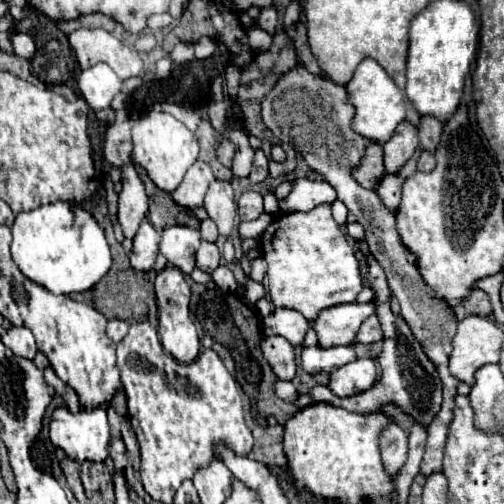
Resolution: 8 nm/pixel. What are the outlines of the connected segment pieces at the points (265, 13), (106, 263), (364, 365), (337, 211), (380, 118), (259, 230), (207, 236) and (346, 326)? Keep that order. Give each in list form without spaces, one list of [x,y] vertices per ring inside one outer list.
[[[267,6],[261,10],[261,16],[259,16],[259,26],[269,32],[269,34],[275,34],[275,26],[277,26],[277,12],[273,6]]]
[[[65,202],[43,204],[37,210],[17,214],[11,230],[11,254],[15,264],[31,282],[53,294],[85,292],[111,268],[111,254],[105,234],[95,218],[83,208],[71,208]]]
[[[357,358],[331,374],[329,388],[337,396],[353,396],[375,384],[377,368],[371,358]]]
[[[335,200],[331,206],[333,206],[333,218],[335,218],[335,222],[339,226],[347,224],[347,208],[345,208],[345,204],[341,200]]]
[[[365,58],[357,66],[351,82],[345,88],[349,94],[349,102],[355,106],[355,118],[353,118],[351,128],[357,134],[361,134],[363,138],[369,138],[377,144],[385,144],[393,136],[395,128],[401,122],[405,122],[405,112],[407,112],[405,94],[403,94],[403,90],[399,90],[395,86],[395,82],[389,78],[385,68],[377,60]]]
[[[261,214],[257,220],[241,222],[241,226],[239,226],[241,238],[259,238],[259,236],[265,232],[265,228],[271,224],[271,220],[273,220],[273,216]]]
[[[207,218],[207,220],[201,222],[201,236],[203,236],[203,240],[207,240],[207,242],[217,242],[219,232],[217,232],[217,226],[215,226],[213,220]]]
[[[373,302],[369,304],[339,304],[319,312],[311,322],[313,330],[319,336],[321,346],[339,346],[353,344],[359,332],[359,326],[367,316],[373,314]]]

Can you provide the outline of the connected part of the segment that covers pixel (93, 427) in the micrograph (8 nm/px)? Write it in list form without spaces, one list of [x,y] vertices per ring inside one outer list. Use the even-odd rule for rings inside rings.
[[[57,408],[51,416],[51,442],[59,448],[65,450],[65,454],[75,460],[75,462],[103,462],[107,454],[107,444],[111,440],[109,434],[109,422],[107,422],[107,412],[103,408],[97,408],[93,412],[77,412],[71,414],[67,408]]]

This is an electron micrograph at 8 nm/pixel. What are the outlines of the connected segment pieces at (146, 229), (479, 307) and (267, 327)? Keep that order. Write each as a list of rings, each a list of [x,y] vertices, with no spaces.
[[[143,222],[133,240],[133,252],[129,256],[131,266],[138,271],[149,271],[153,268],[159,253],[161,232],[153,228],[151,222]]]
[[[475,288],[473,294],[469,296],[469,300],[463,304],[465,306],[465,312],[471,316],[471,314],[477,314],[477,316],[491,316],[493,314],[493,308],[491,308],[491,302],[489,302],[489,296]]]
[[[275,308],[269,316],[265,316],[261,320],[263,332],[267,336],[277,334],[287,338],[293,346],[303,344],[305,332],[309,330],[309,322],[305,320],[305,316],[297,314],[297,310],[289,310],[289,308]]]

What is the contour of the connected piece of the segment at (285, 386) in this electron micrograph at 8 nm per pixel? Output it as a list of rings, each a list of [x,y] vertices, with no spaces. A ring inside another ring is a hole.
[[[277,380],[275,382],[275,394],[287,402],[293,402],[297,398],[297,390],[289,380]]]

